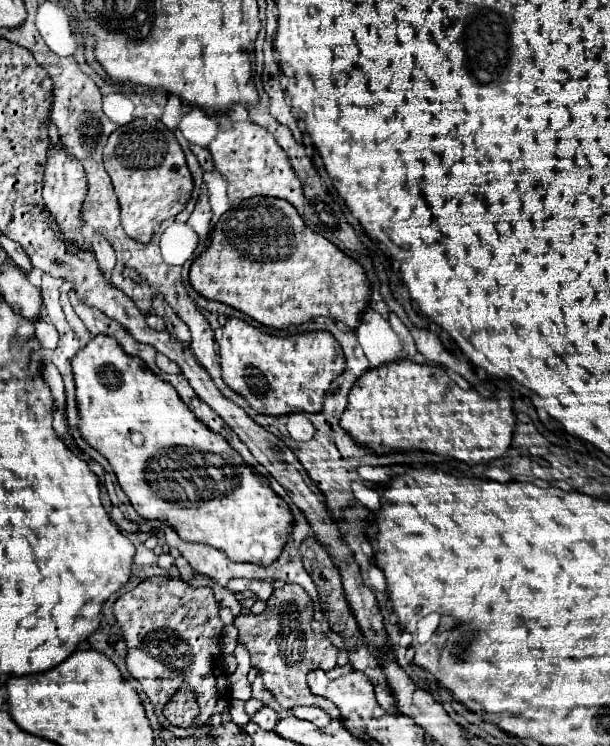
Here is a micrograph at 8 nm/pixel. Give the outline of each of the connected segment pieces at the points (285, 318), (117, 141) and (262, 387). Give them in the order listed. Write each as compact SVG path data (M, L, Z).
M252 197L250 207L238 205L220 217L206 253L192 263L190 283L202 297L232 305L272 329L286 329L316 317L330 317L344 323L350 331L356 331L362 313L370 307L370 283L364 269L334 243L306 227L288 201L274 197Z
M124 125L116 129L104 147L104 167L120 203L122 227L138 243L150 243L156 225L178 215L192 195L194 183L184 151L166 127L162 127L162 133L148 125Z
M230 317L222 327L220 367L222 379L240 393L252 409L266 415L322 411L330 383L344 373L344 353L328 331L300 333L296 337L268 335L242 319Z

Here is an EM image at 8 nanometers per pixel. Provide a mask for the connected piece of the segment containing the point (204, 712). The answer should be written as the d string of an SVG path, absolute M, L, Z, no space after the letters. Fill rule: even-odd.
M168 577L146 579L134 591L122 595L114 603L114 617L128 645L126 667L132 673L132 677L142 685L144 693L156 707L158 715L162 715L160 711L182 685L192 689L196 695L196 701L200 707L198 721L208 721L212 715L222 713L228 707L228 699L230 699L228 679L224 677L224 663L218 661L222 659L220 641L222 641L222 627L224 627L218 611L220 611L220 603L214 599L214 593L210 587L192 589L182 579L168 579Z

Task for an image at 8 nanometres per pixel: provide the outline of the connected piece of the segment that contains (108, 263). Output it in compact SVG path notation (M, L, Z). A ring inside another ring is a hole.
M94 233L92 235L92 251L96 255L96 261L98 261L98 267L104 275L108 275L114 265L116 265L116 255L114 255L114 249L112 245L104 239L104 235L100 233Z

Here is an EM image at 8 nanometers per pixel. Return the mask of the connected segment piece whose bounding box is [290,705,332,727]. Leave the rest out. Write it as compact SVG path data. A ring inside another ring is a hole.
M312 705L312 707L296 707L296 709L292 709L290 713L292 713L294 717L298 717L298 719L312 721L312 723L318 725L318 727L324 727L324 725L328 725L328 723L332 721L332 717L330 717L324 709L316 707L316 705Z

